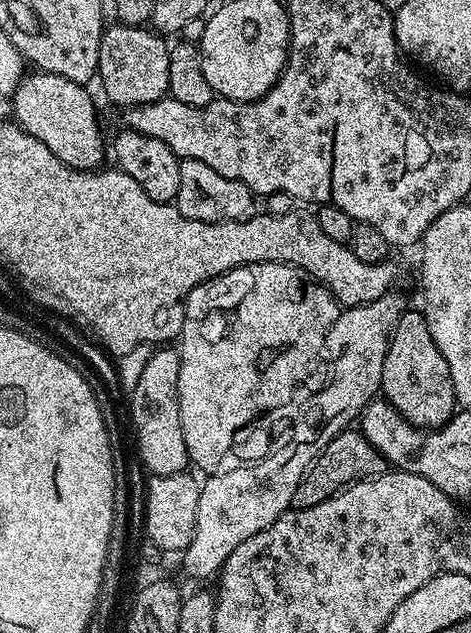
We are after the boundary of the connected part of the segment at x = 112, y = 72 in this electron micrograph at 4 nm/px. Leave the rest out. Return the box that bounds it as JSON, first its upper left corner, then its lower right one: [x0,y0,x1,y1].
[97,25,170,108]

